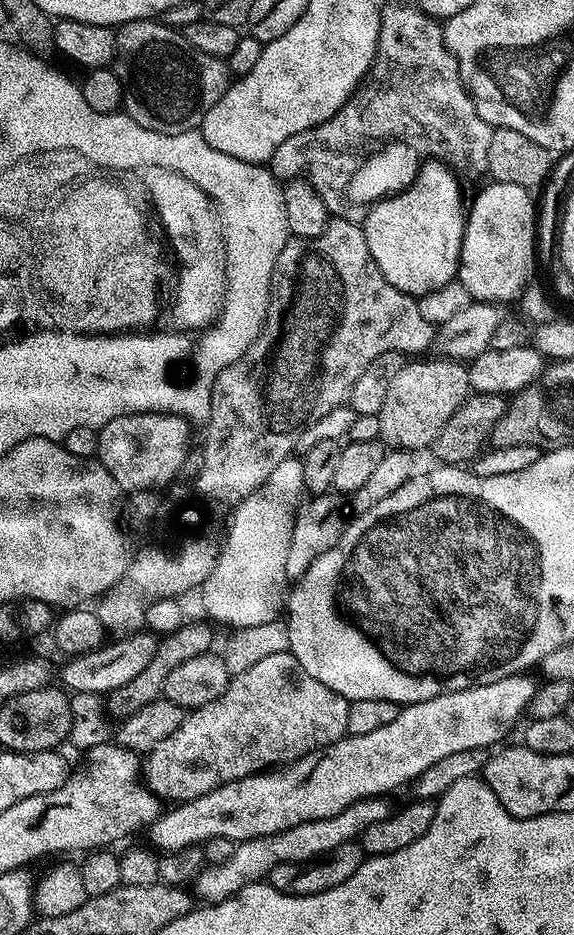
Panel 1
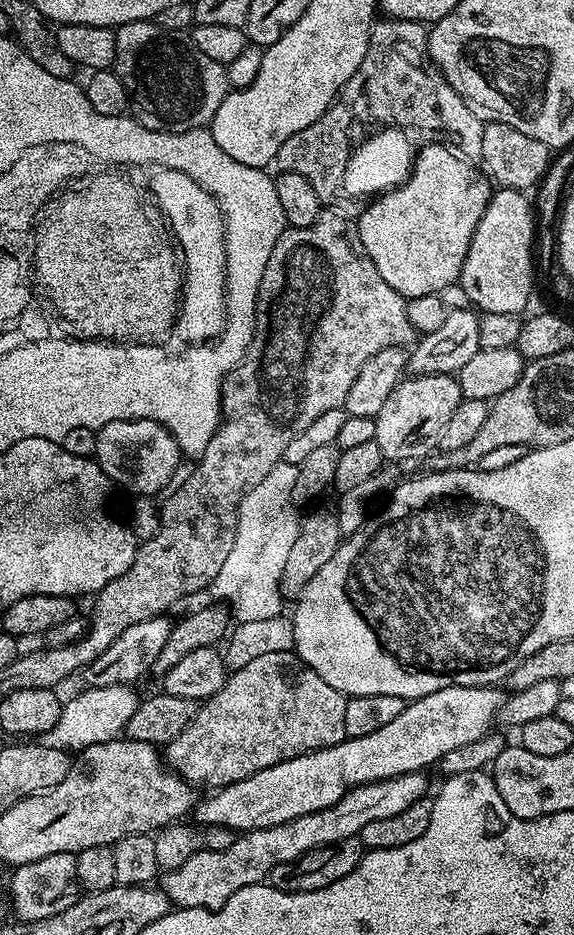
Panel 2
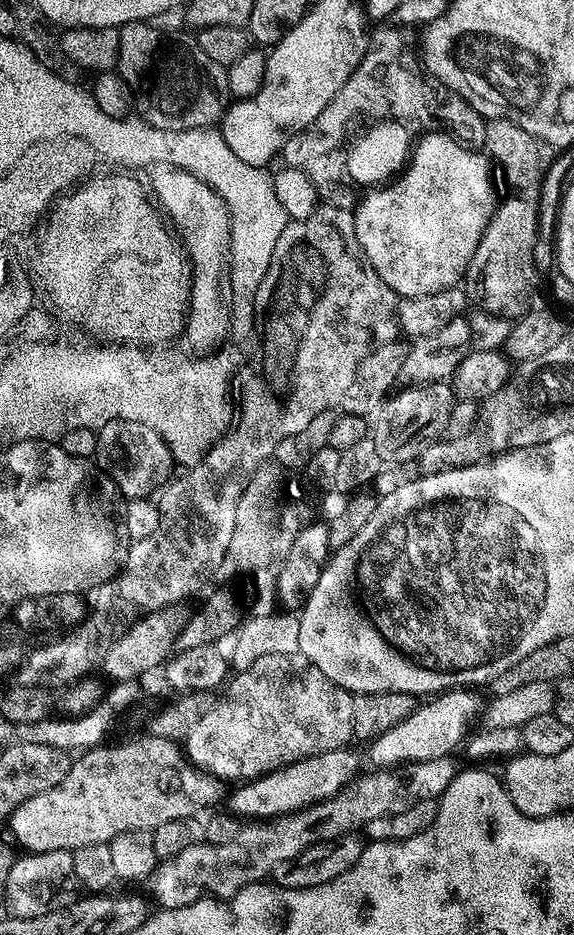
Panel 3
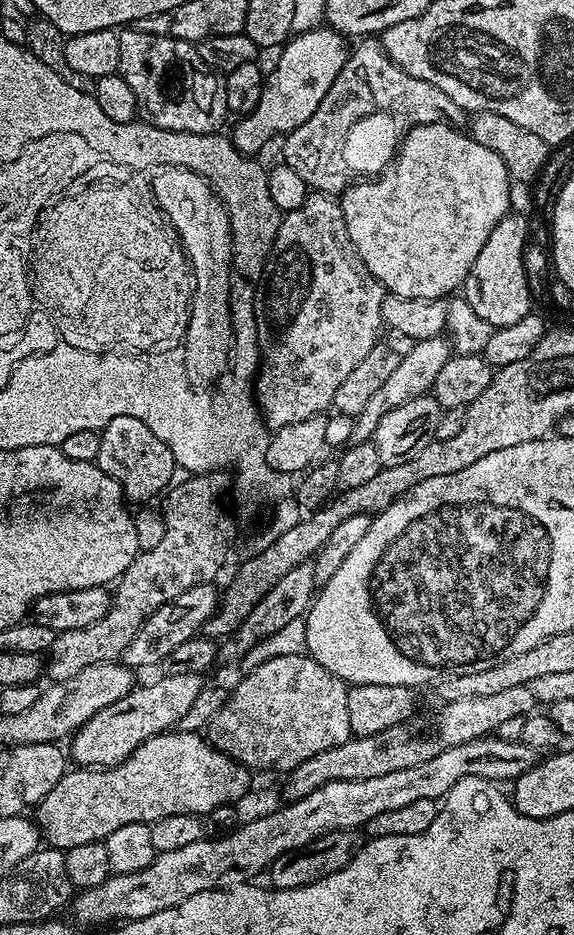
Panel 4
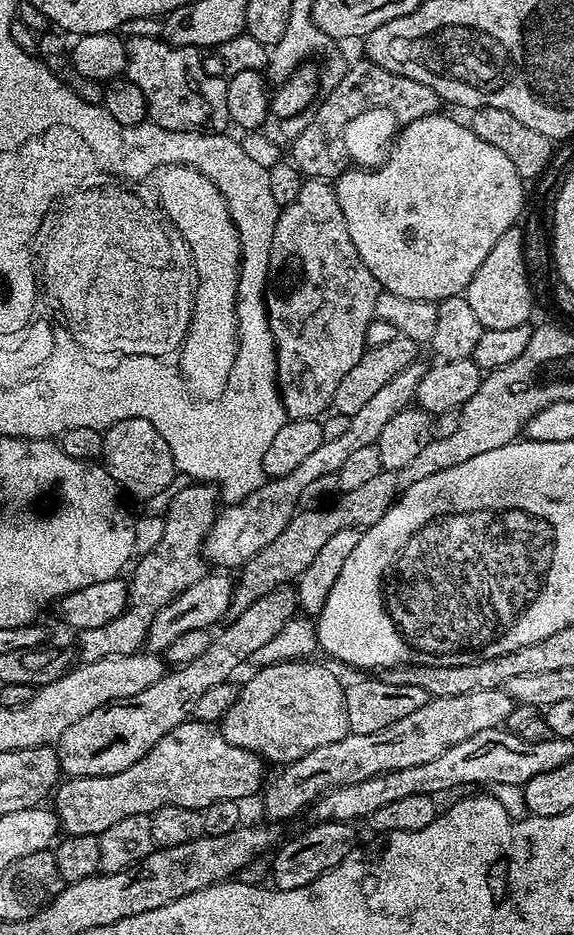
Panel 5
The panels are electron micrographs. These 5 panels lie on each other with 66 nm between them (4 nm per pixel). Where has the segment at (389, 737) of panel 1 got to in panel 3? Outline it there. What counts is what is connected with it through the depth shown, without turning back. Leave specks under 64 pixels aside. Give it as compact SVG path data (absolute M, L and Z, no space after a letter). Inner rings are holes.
M448 690L437 695L429 704L421 703L398 726L390 731L383 732L376 737L374 747L380 755L380 764L384 766L399 766L410 764L417 760L433 760L455 753L455 748L461 747L465 739L464 727L468 724L468 718L476 710L476 700L466 690ZM347 751L327 752L321 756L311 756L293 764L287 764L277 772L257 776L255 780L241 783L232 796L231 811L240 818L271 818L285 816L287 812L297 812L312 804L325 800L344 787L350 779Z

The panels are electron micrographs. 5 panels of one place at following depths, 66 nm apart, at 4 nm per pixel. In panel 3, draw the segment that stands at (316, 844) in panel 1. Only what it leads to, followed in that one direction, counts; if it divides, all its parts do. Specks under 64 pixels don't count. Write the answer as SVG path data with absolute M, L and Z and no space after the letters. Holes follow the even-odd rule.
M446 755L433 760L384 766L379 769L381 772L368 772L357 780L356 777L349 779L334 795L308 808L245 823L238 838L230 842L197 842L194 846L186 846L186 850L157 863L150 877L152 896L160 908L181 908L205 898L231 898L238 894L238 890L271 877L278 862L286 862L286 858L294 858L318 842L359 833L366 822L382 818L382 814L399 814L414 806L414 802L439 801L458 771L458 765L452 759L451 755Z

